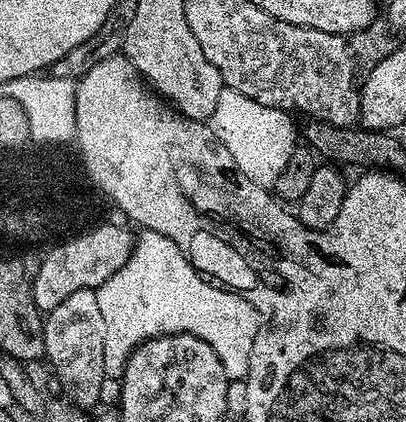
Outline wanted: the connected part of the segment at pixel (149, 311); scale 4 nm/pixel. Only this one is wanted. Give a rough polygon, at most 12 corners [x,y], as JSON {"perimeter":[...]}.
{"perimeter":[[140,231],[96,288],[108,362],[178,328],[246,381],[257,310]]}

